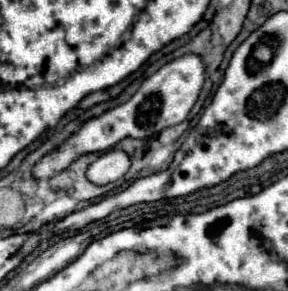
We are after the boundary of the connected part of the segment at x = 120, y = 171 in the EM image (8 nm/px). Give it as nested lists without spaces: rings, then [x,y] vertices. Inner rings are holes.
[[[108,150],[88,166],[88,180],[96,184],[108,184],[122,178],[130,168],[130,156],[124,150]]]

